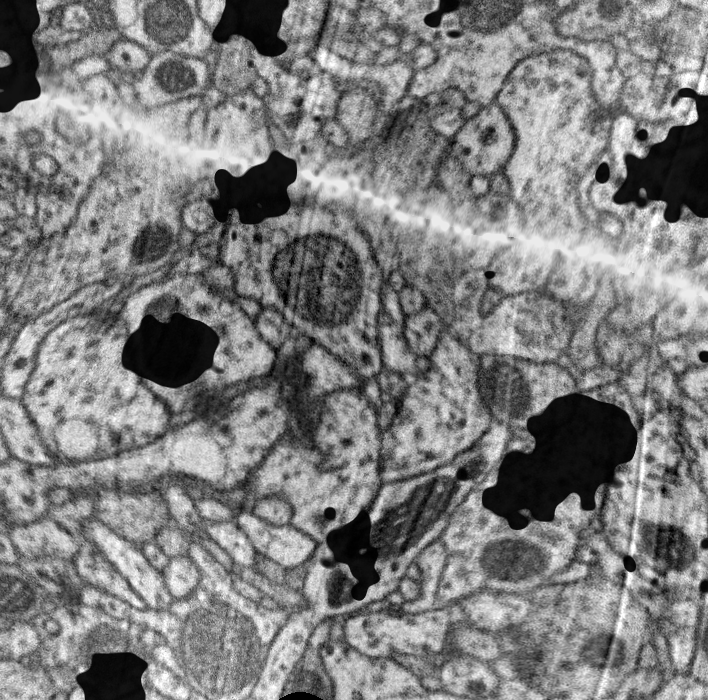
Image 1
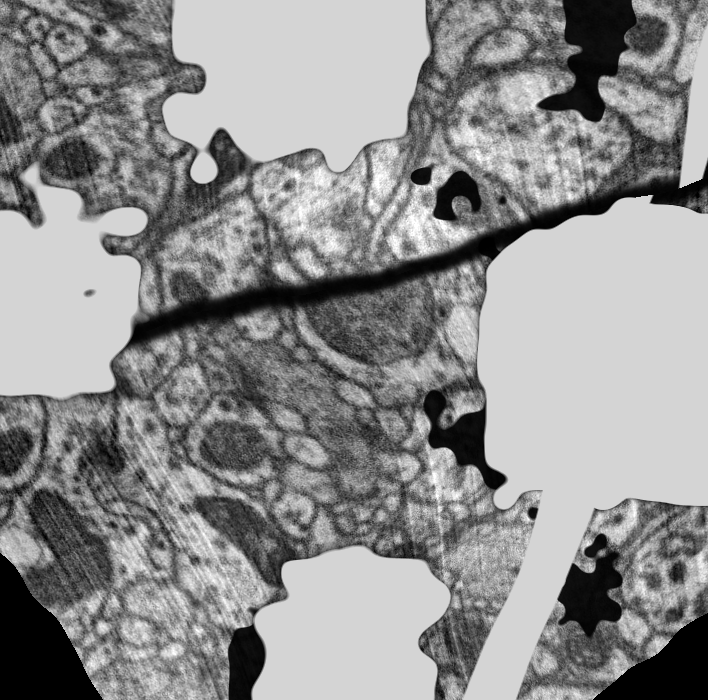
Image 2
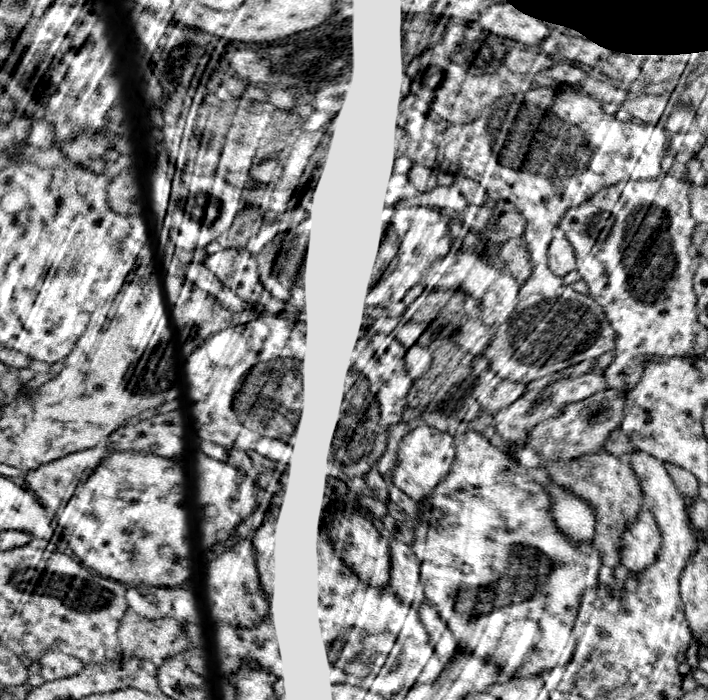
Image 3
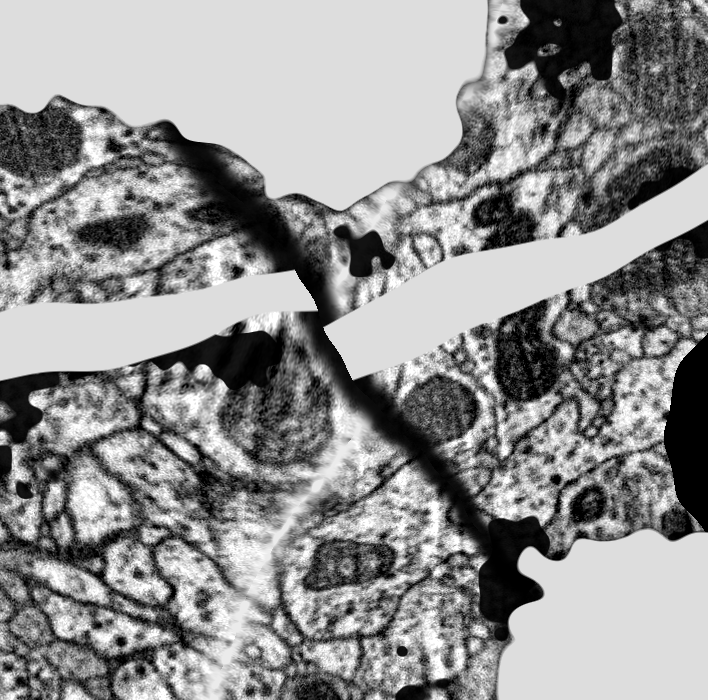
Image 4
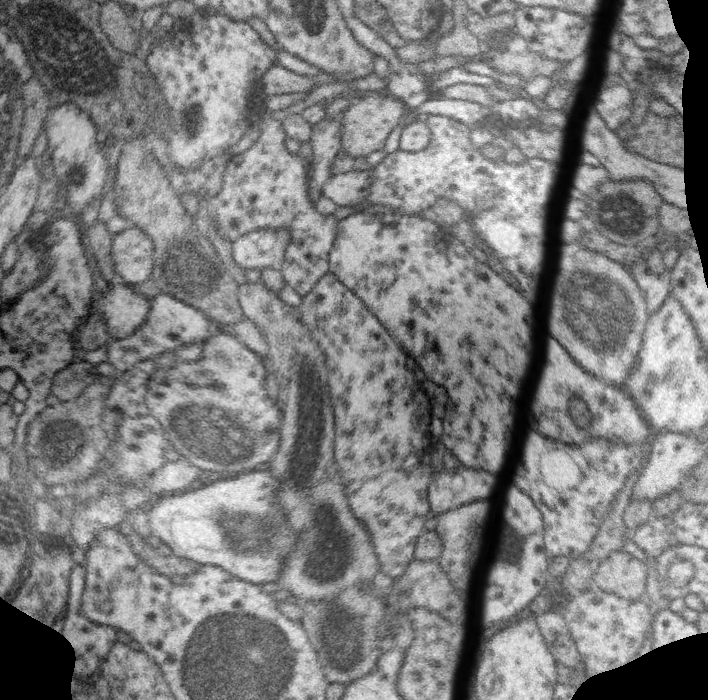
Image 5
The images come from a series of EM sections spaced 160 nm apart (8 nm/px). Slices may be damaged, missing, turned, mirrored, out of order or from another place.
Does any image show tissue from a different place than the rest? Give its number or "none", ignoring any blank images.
none

